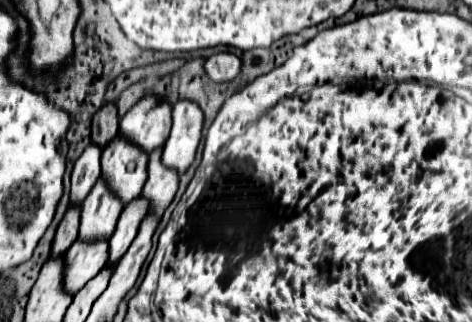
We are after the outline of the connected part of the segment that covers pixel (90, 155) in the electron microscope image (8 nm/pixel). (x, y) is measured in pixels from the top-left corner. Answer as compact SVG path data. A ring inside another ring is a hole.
M89 145L83 155L75 161L73 173L71 173L71 203L81 205L97 179L101 177L101 149L97 145Z

